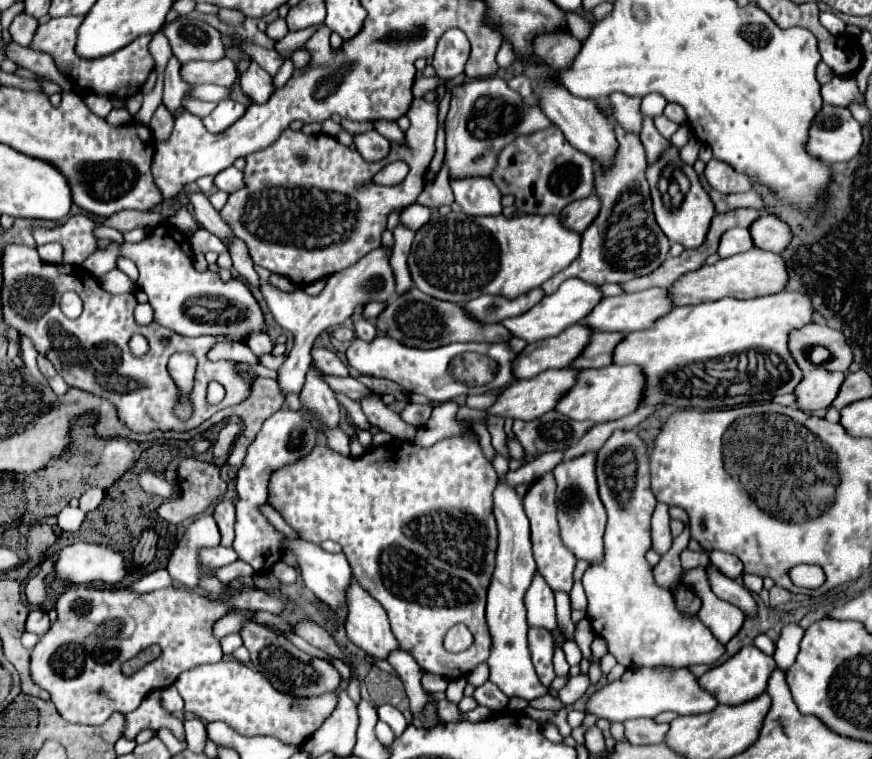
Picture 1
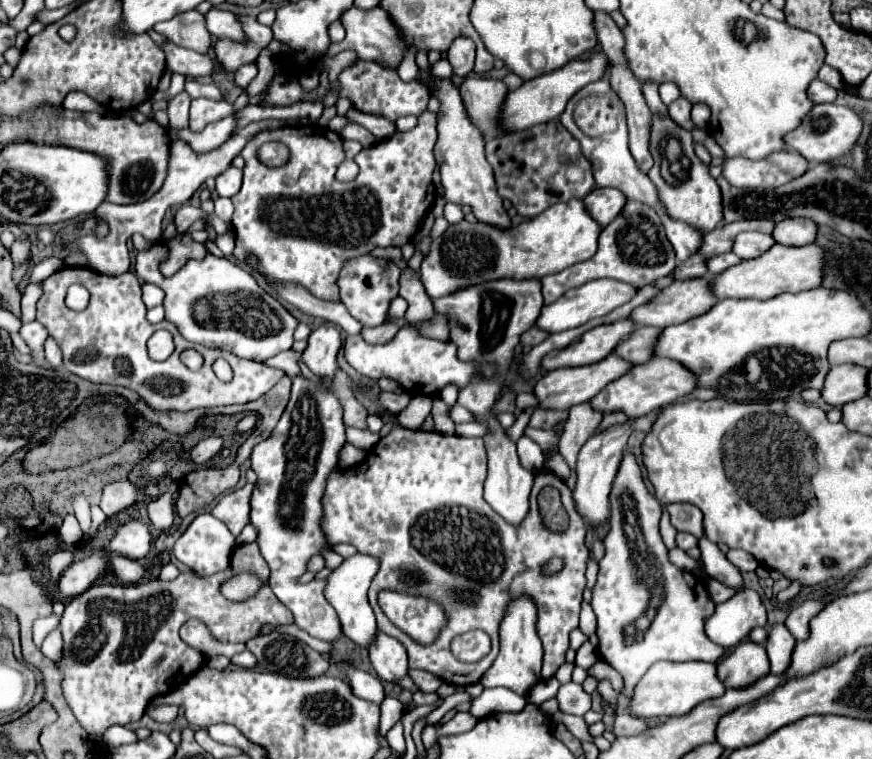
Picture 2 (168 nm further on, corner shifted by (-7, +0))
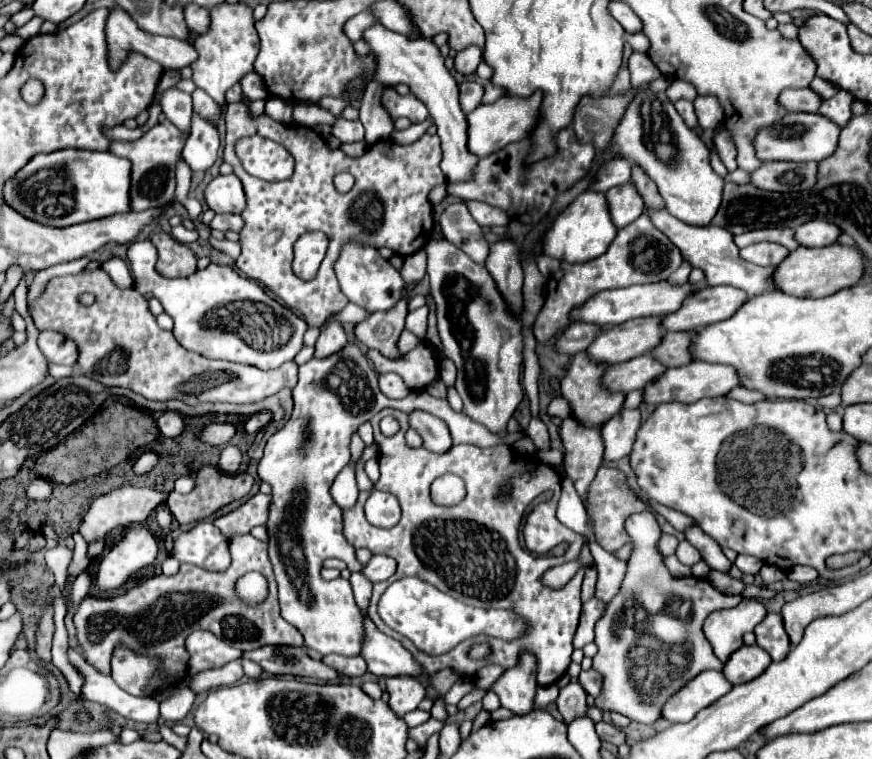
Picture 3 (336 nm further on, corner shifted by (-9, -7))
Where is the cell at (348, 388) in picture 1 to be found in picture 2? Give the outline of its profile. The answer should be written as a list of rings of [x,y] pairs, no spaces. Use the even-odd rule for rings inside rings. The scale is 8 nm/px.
[[[379,392],[379,396],[377,396],[377,402],[381,404],[381,408],[383,410],[387,410],[387,412],[391,412],[391,414],[399,414],[405,406],[407,406],[407,402],[409,402],[409,394],[405,394],[405,392]]]

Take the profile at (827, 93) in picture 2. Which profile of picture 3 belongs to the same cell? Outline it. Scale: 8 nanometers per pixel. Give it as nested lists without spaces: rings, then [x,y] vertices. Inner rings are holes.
[[[785,89],[779,95],[779,105],[783,105],[787,111],[803,111],[803,113],[817,113],[821,99],[817,93],[807,89]]]

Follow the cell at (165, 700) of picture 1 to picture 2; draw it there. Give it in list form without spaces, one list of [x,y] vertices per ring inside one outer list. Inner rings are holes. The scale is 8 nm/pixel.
[[[159,704],[159,706],[153,706],[147,710],[149,716],[155,720],[155,722],[173,722],[179,714],[179,706],[171,706],[171,704]]]

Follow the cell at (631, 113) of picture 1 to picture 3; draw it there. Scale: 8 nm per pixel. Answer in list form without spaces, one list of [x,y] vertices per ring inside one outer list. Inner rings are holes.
[[[637,167],[633,169],[631,181],[635,183],[637,191],[643,195],[645,205],[647,205],[649,209],[663,209],[663,207],[665,207],[665,205],[663,205],[663,199],[661,199],[661,195],[659,195],[659,191],[657,191],[657,185],[651,183],[651,179],[649,179],[641,169],[637,169]]]

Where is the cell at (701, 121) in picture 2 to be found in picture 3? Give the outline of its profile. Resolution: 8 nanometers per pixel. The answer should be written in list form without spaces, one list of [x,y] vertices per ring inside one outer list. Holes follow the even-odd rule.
[[[699,95],[695,101],[695,115],[699,121],[699,127],[703,129],[715,129],[723,121],[723,107],[719,105],[717,97],[711,95]]]

